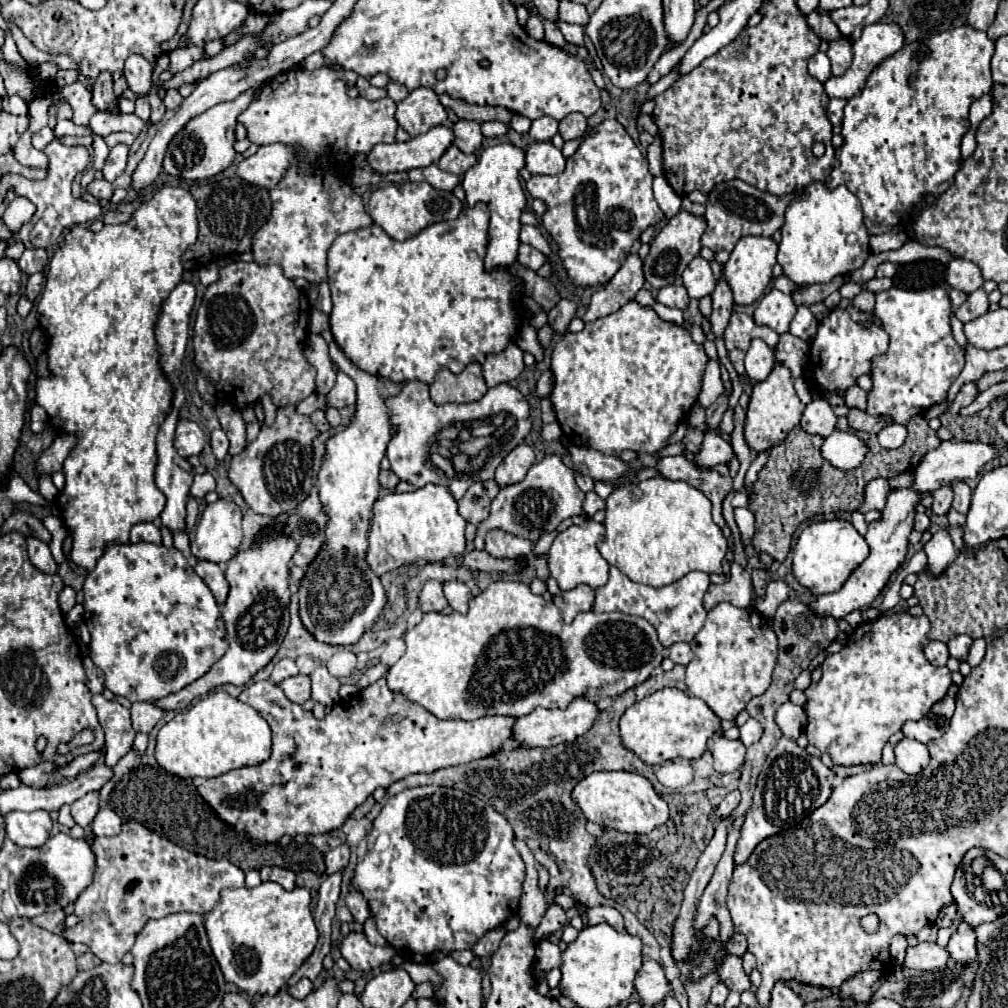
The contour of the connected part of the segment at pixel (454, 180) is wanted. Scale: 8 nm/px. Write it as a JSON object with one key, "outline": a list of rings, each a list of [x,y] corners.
{"outline":[[[436,164],[410,170],[408,178],[410,178],[410,182],[428,182],[430,186],[434,186],[438,190],[454,190],[454,186],[460,182],[460,178],[456,174],[444,172]]]}

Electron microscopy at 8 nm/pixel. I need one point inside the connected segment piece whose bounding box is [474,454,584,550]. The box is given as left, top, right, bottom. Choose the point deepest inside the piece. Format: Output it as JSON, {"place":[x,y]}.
{"place":[549,494]}

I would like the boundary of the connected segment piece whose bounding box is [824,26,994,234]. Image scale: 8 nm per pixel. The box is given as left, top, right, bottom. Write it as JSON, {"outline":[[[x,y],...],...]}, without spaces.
{"outline":[[[960,26],[960,28],[954,28],[950,32],[940,32],[940,34],[932,36],[932,38],[928,38],[928,40],[918,40],[918,42],[904,44],[896,54],[892,54],[890,58],[886,58],[884,62],[880,62],[872,70],[872,74],[866,80],[866,86],[864,86],[862,94],[848,100],[848,104],[844,108],[844,120],[842,120],[842,138],[844,138],[844,144],[836,150],[838,166],[826,178],[824,184],[830,190],[836,188],[836,186],[840,186],[840,184],[844,184],[852,194],[856,194],[860,198],[862,210],[864,210],[864,224],[866,224],[866,228],[868,228],[870,234],[884,234],[884,232],[890,232],[894,226],[904,224],[910,218],[910,214],[922,204],[924,196],[936,196],[938,198],[940,194],[944,194],[952,186],[954,174],[962,168],[960,142],[962,142],[962,136],[970,130],[970,120],[968,120],[970,104],[974,100],[982,98],[984,94],[990,94],[990,90],[992,90],[992,76],[990,76],[990,58],[992,58],[992,52],[994,52],[994,42],[986,36],[986,32],[976,32],[970,26]]]}

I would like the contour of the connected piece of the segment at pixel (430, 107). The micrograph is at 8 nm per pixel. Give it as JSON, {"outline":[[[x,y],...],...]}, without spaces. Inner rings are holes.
{"outline":[[[420,86],[410,92],[408,98],[398,102],[396,120],[410,136],[418,136],[428,132],[432,126],[446,124],[448,112],[440,104],[438,94],[434,90]]]}

